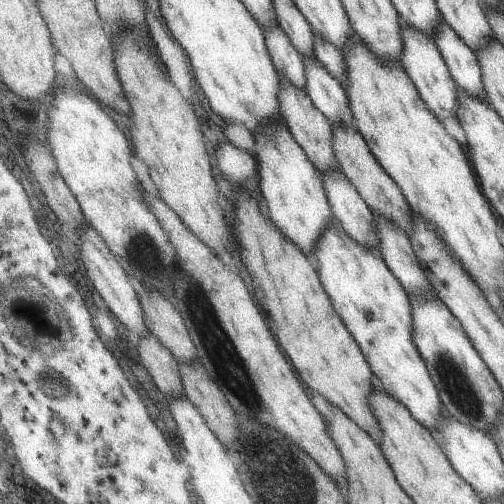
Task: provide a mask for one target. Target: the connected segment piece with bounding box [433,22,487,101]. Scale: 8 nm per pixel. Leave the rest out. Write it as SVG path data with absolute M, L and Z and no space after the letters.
M444 22L438 23L433 30L433 41L444 57L457 88L486 101L476 53Z

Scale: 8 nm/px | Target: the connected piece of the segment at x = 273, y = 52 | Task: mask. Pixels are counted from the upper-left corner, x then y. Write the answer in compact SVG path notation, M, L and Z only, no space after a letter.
M278 25L266 27L264 34L268 54L280 78L303 89L305 68L301 54Z

